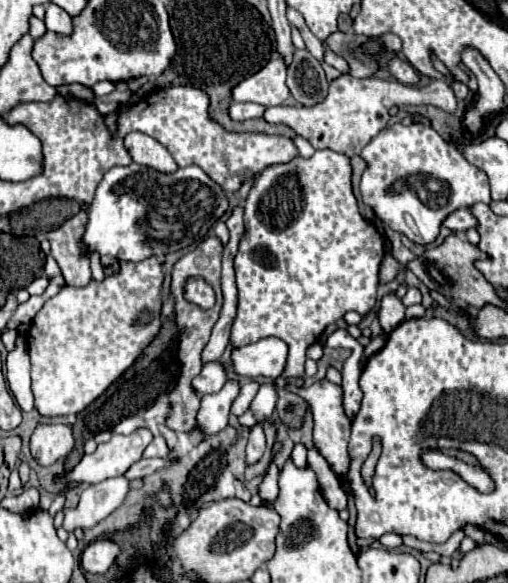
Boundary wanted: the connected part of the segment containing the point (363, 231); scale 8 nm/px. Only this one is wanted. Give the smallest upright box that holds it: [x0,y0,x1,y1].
[231,149,385,379]

